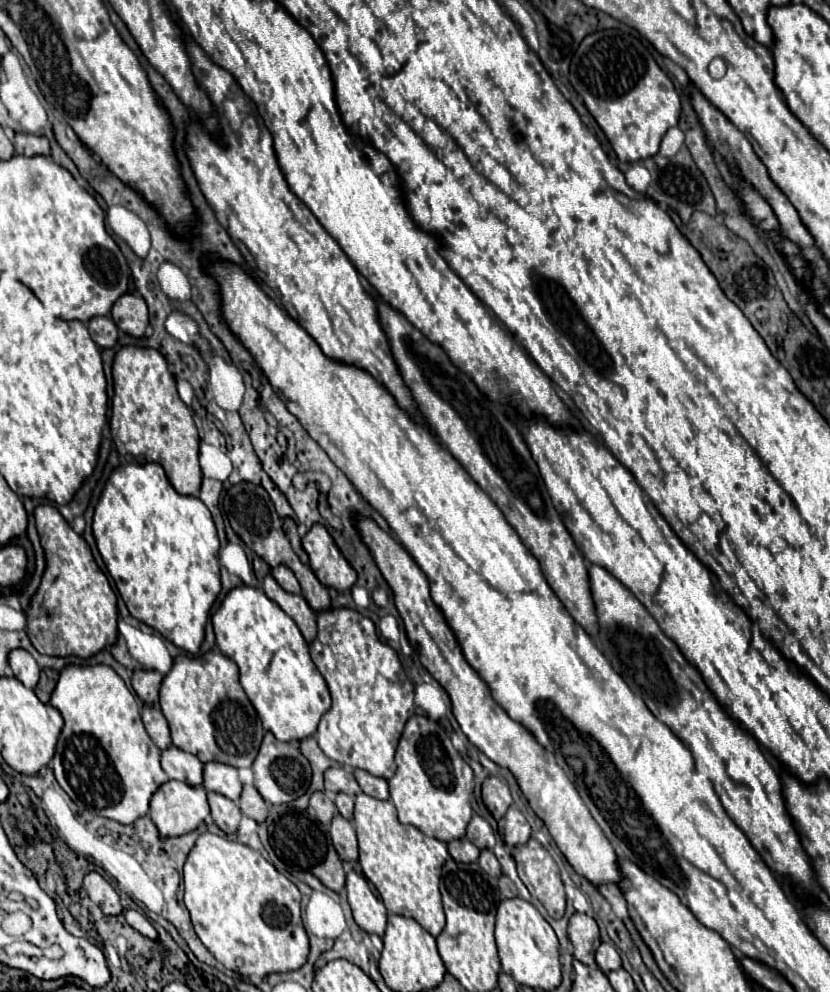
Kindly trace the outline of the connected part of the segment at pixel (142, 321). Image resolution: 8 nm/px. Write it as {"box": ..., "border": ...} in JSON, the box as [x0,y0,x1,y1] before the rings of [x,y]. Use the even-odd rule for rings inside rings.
{"box":[111,294,149,338],"border":[[[137,294],[121,296],[115,302],[111,316],[119,330],[123,330],[125,334],[129,334],[133,338],[143,338],[149,318],[147,318],[147,304],[141,296],[137,296]]]}

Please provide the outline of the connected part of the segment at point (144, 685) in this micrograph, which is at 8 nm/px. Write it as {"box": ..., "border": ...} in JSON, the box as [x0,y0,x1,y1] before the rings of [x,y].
{"box":[133,670,163,706],"border":[[[135,670],[133,674],[133,690],[147,706],[155,706],[159,702],[159,688],[163,676],[155,670]]]}

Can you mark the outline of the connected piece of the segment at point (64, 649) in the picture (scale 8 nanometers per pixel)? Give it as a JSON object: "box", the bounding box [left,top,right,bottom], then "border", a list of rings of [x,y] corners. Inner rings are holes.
{"box":[25,506,117,658],"border":[[[37,506],[35,524],[45,550],[47,568],[39,590],[25,612],[29,638],[33,646],[47,656],[91,658],[105,646],[117,642],[117,596],[111,590],[107,576],[95,564],[89,544],[67,524],[55,506]]]}

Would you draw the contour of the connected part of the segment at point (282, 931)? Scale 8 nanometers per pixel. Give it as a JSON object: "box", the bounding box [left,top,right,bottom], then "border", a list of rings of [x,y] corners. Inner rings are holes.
{"box":[183,832,309,976],"border":[[[205,832],[195,842],[183,868],[185,904],[205,948],[229,970],[241,976],[269,976],[299,970],[309,956],[309,936],[301,922],[301,892],[259,852],[239,843],[236,835]]]}

